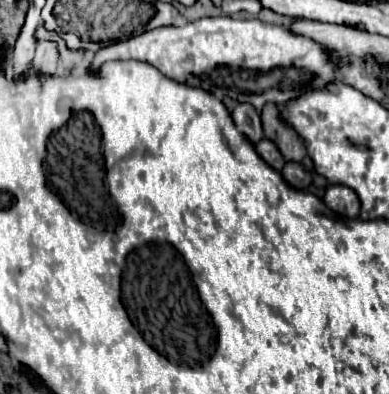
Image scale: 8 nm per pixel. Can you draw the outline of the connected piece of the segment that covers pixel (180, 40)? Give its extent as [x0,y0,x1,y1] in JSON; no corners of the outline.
[88,18,336,112]

